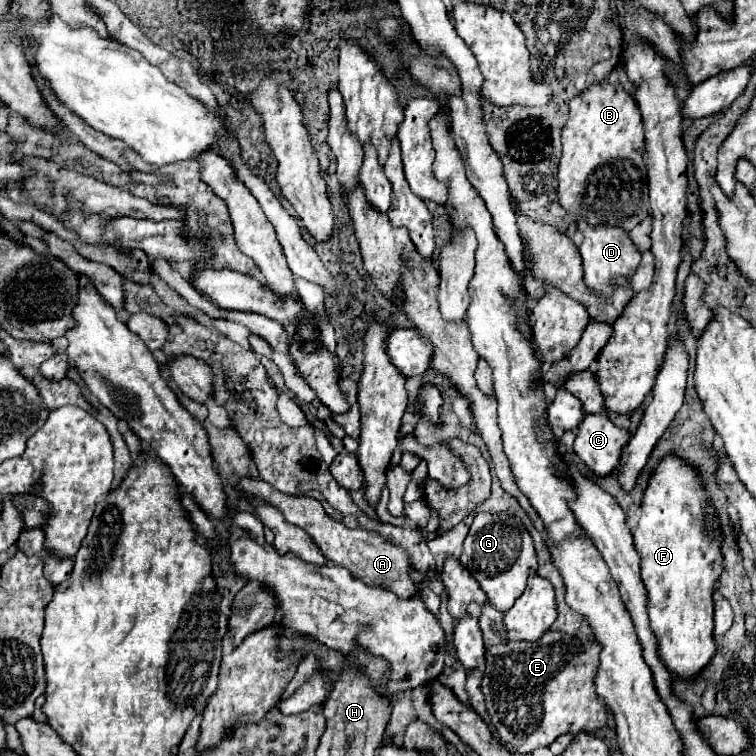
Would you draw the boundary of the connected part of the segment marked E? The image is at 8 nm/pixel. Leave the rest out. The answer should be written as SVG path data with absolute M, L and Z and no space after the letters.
M446 556L442 566L442 582L448 594L448 612L454 618L462 618L470 602L482 604L480 628L486 646L486 672L482 680L482 692L486 696L486 708L492 724L496 726L500 740L526 754L542 746L550 746L562 734L594 732L608 720L606 702L596 696L594 676L598 672L598 642L590 638L566 636L562 632L548 630L538 642L504 642L502 612L490 606L480 584L462 568L458 558Z

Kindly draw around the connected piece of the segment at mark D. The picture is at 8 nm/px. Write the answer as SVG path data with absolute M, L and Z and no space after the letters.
M578 220L578 232L584 236L580 244L580 254L584 262L584 280L586 284L590 284L594 292L610 294L614 290L610 280L618 276L626 276L628 280L632 278L632 270L636 270L636 266L640 264L640 252L636 250L630 236L622 232L622 228L614 228L608 224L590 226L586 220Z

